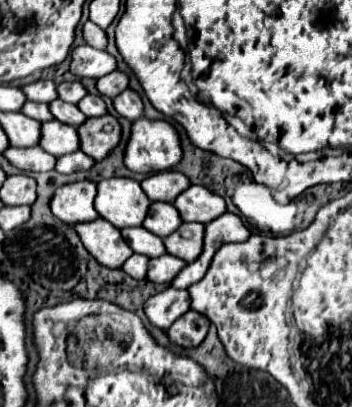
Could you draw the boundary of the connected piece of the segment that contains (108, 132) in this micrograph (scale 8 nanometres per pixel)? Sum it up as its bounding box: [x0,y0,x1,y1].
[77,115,121,161]

